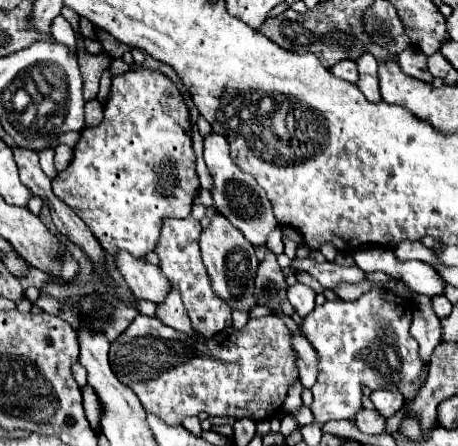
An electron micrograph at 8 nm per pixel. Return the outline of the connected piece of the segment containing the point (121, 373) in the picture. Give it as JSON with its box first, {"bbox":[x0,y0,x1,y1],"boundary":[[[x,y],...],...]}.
{"bbox":[110,315,298,425],"boundary":[[[138,315],[132,325],[110,345],[110,367],[114,375],[126,383],[142,401],[146,413],[160,417],[168,425],[182,425],[182,419],[206,411],[210,417],[250,417],[254,421],[272,419],[288,395],[288,389],[298,381],[294,365],[292,333],[276,315],[248,319],[244,329],[228,327],[212,339],[192,339],[158,319]]]}

